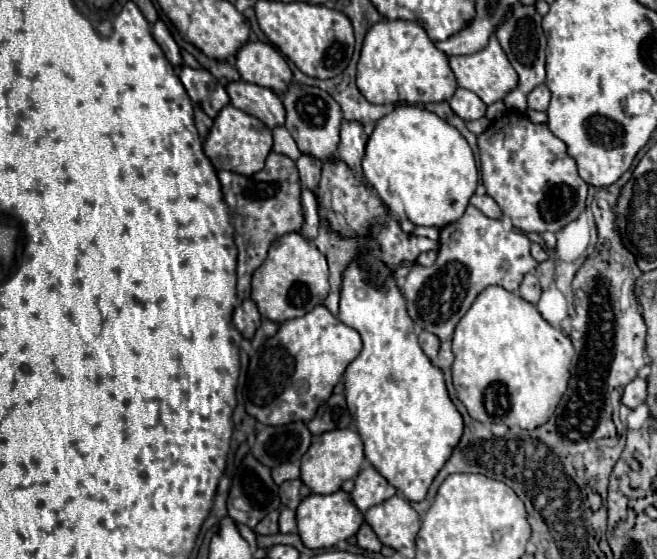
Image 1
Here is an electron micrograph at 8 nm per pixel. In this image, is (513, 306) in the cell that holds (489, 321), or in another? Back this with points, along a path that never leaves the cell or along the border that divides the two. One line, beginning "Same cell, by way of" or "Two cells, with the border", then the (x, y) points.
Same cell, by way of (500, 311)

